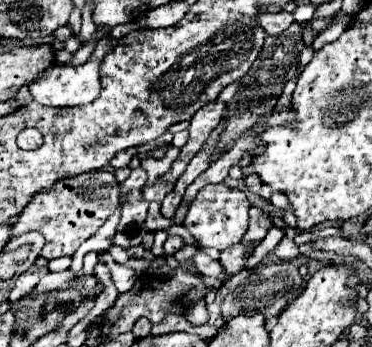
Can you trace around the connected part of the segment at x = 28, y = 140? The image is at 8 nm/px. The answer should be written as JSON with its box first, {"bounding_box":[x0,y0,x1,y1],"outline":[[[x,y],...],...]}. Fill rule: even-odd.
{"bounding_box":[19,129,43,149],"outline":[[[25,129],[19,133],[19,147],[21,149],[35,149],[43,143],[41,139],[41,133],[35,131],[35,129]]]}

